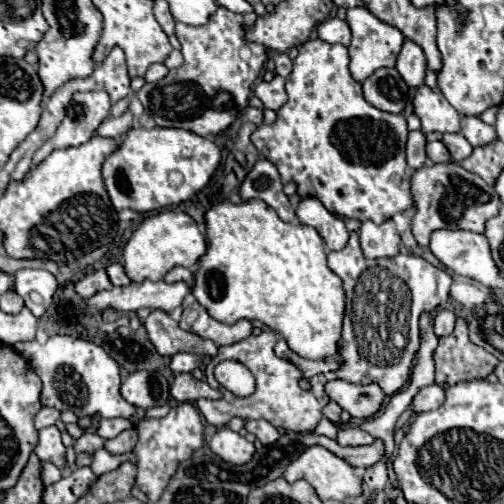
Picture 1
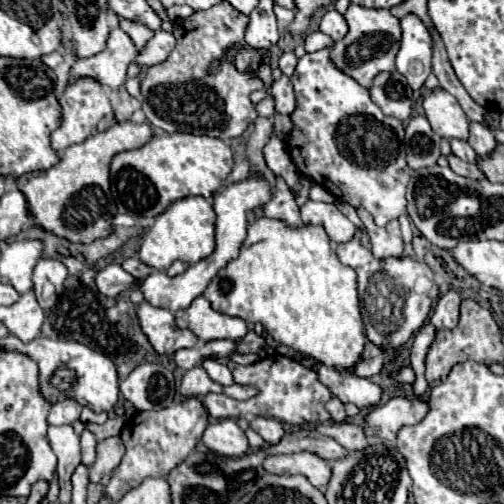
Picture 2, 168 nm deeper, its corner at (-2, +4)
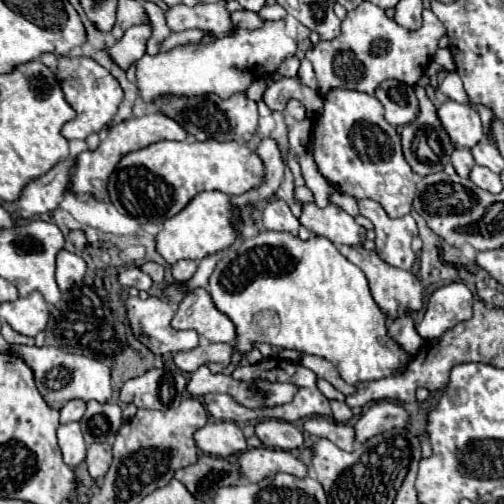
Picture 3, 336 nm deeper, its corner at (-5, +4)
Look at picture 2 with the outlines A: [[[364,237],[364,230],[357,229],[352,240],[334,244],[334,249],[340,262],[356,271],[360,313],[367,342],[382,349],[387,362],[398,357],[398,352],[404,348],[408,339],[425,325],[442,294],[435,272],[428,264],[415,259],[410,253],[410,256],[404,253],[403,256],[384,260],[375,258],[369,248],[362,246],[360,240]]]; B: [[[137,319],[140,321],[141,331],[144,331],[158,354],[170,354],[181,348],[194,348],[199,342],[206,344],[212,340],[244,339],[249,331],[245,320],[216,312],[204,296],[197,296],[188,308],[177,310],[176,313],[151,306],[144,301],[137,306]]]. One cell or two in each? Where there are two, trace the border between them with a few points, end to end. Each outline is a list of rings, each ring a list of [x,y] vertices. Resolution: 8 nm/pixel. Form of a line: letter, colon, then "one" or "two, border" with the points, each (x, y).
A: one
B: two, border (175, 313), (175, 323), (180, 327), (187, 327), (196, 336), (198, 342)

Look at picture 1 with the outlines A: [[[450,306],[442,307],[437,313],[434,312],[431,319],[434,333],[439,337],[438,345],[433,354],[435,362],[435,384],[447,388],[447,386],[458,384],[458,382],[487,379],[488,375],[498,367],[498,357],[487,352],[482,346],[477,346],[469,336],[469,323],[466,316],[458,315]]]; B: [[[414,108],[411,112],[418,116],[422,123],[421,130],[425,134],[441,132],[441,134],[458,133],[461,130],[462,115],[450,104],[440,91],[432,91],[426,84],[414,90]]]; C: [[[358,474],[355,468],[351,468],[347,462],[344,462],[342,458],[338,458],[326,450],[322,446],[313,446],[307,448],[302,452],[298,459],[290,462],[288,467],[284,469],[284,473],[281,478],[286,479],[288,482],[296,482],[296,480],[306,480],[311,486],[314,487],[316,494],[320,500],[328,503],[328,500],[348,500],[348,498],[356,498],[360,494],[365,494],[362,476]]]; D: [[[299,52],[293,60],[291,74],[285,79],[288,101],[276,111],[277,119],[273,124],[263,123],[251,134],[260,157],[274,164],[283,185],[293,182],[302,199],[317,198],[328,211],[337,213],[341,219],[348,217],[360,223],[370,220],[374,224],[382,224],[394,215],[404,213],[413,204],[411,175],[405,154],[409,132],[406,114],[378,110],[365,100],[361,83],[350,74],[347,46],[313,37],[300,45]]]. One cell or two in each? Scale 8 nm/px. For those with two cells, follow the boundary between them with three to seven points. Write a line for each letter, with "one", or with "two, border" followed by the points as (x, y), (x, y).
A: two, border (458, 315), (455, 318), (451, 332), (448, 335), (439, 337)
B: one
C: one
D: one

